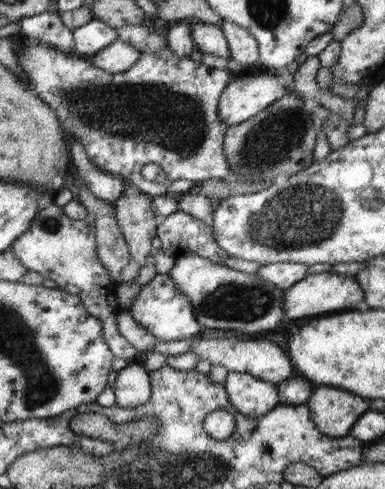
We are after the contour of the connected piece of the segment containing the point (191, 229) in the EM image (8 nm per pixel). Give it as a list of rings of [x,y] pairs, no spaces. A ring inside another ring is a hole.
[[[179,208],[173,212],[173,214],[170,214],[159,221],[156,228],[156,236],[161,240],[160,250],[169,256],[173,256],[173,258],[178,259],[182,256],[200,256],[207,260],[211,259],[213,264],[223,264],[233,270],[249,272],[251,274],[255,274],[256,270],[260,267],[260,264],[257,264],[256,262],[249,262],[248,260],[229,256],[229,254],[224,250],[221,250],[221,247],[215,242],[211,224],[208,224],[201,219],[197,219],[189,213],[183,212]]]

